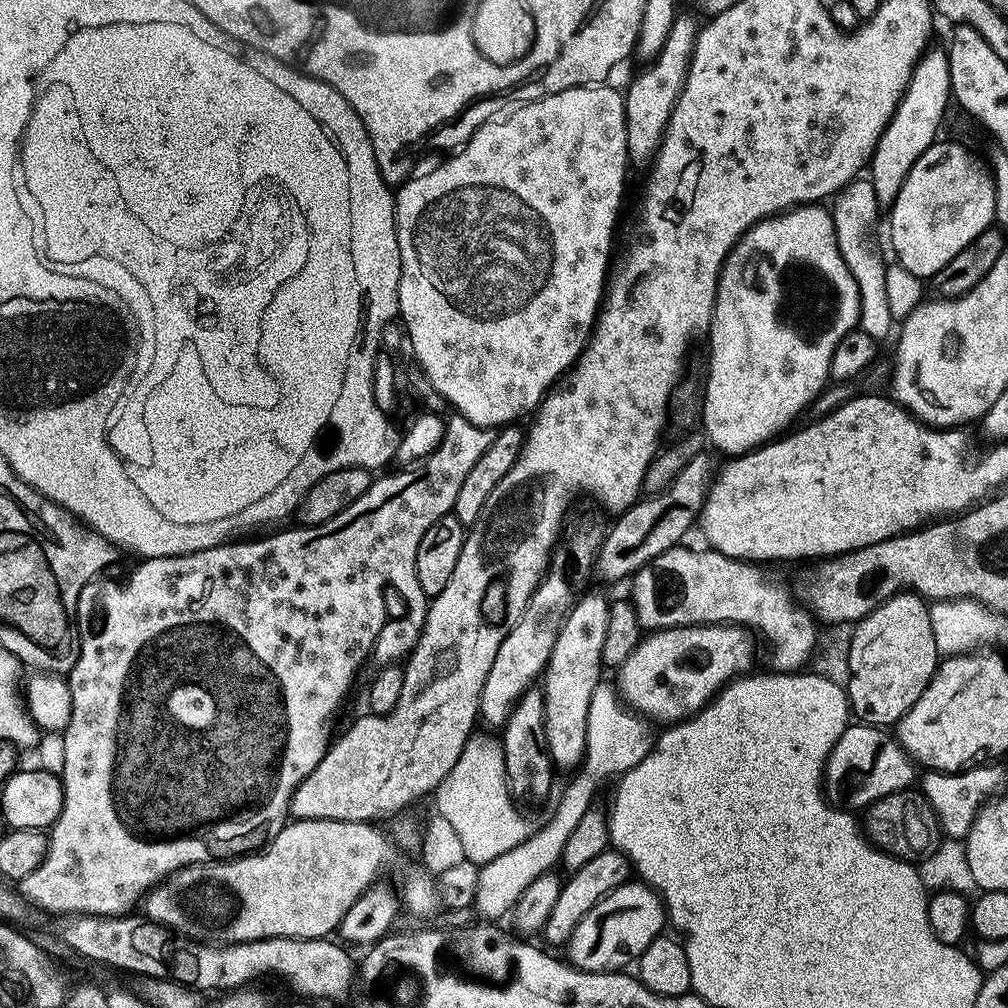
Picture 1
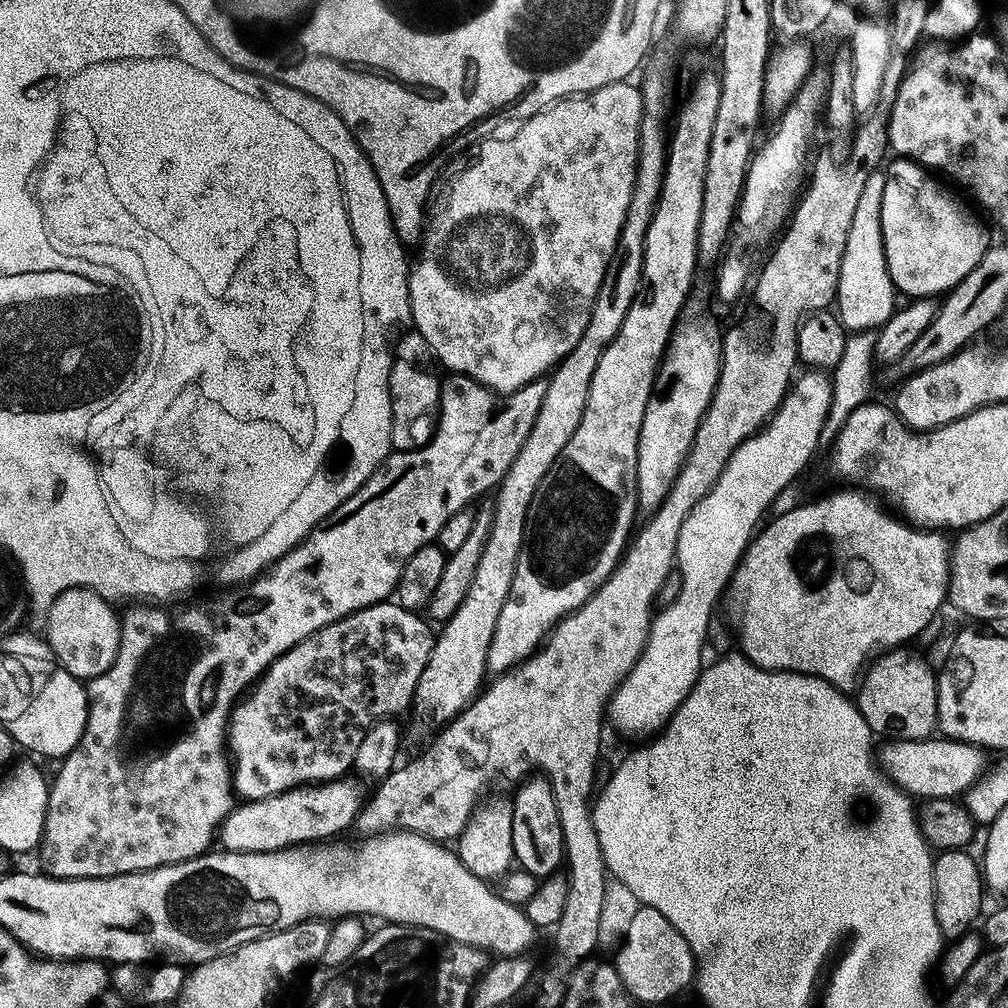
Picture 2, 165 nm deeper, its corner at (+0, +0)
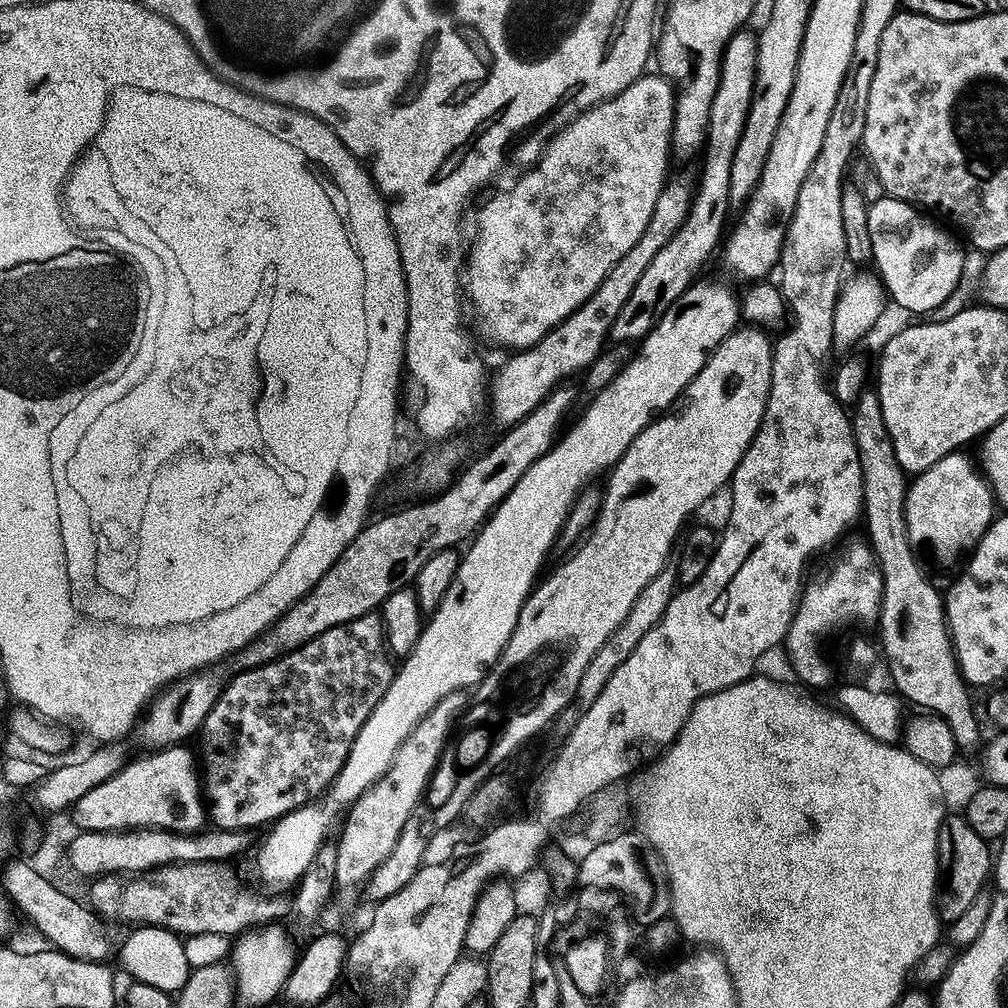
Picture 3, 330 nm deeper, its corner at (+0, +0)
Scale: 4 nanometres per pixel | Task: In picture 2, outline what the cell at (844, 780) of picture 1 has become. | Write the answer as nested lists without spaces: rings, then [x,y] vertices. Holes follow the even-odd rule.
[[[936,739],[888,740],[885,748],[879,749],[878,763],[885,776],[913,798],[951,800],[963,797],[989,767],[985,749],[961,740]]]

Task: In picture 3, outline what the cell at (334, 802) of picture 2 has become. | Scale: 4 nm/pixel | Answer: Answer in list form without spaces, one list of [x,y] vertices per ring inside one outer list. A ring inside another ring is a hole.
[[[146,828],[123,832],[86,832],[80,830],[68,844],[66,864],[80,876],[95,878],[113,874],[139,874],[150,872],[167,864],[193,864],[194,862],[231,861],[231,856],[248,848],[247,831],[228,832],[216,828],[195,832],[173,832],[167,828]]]

